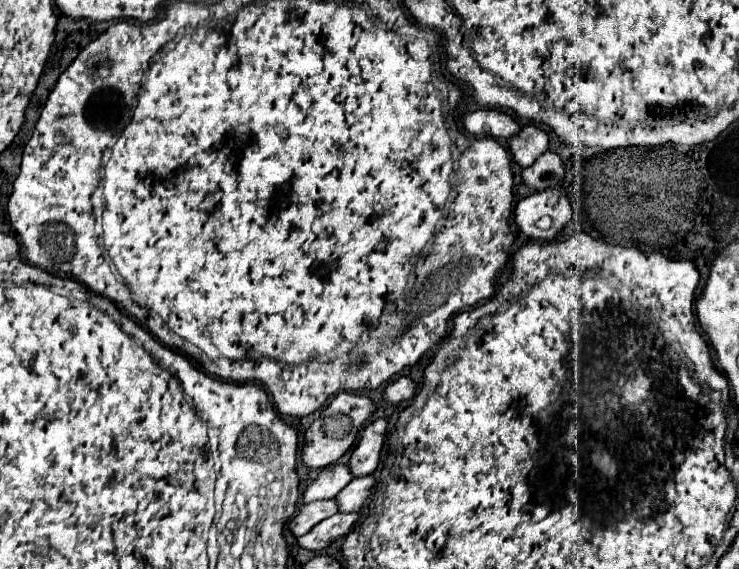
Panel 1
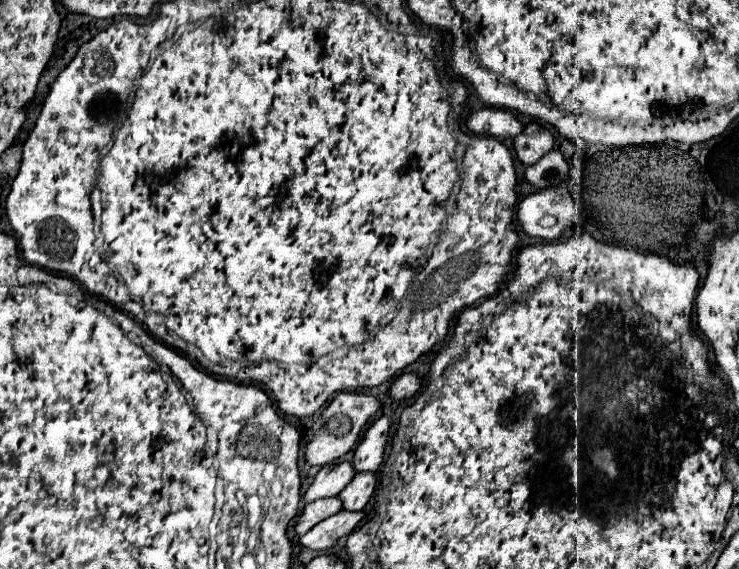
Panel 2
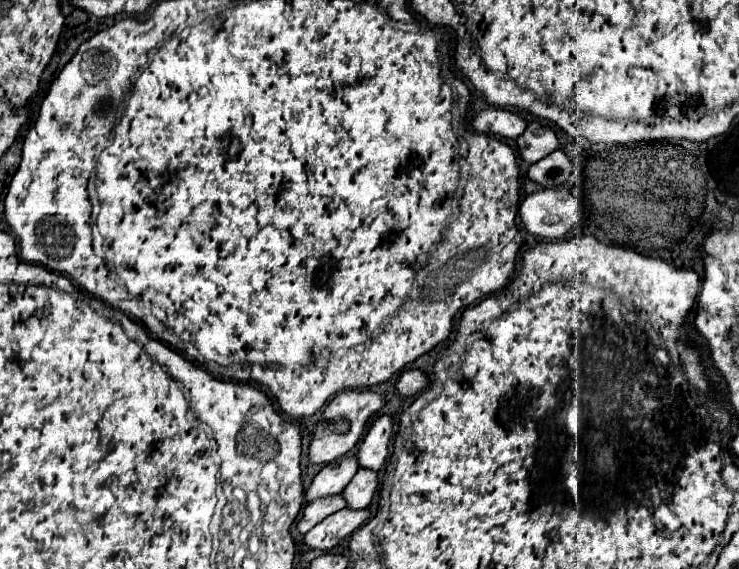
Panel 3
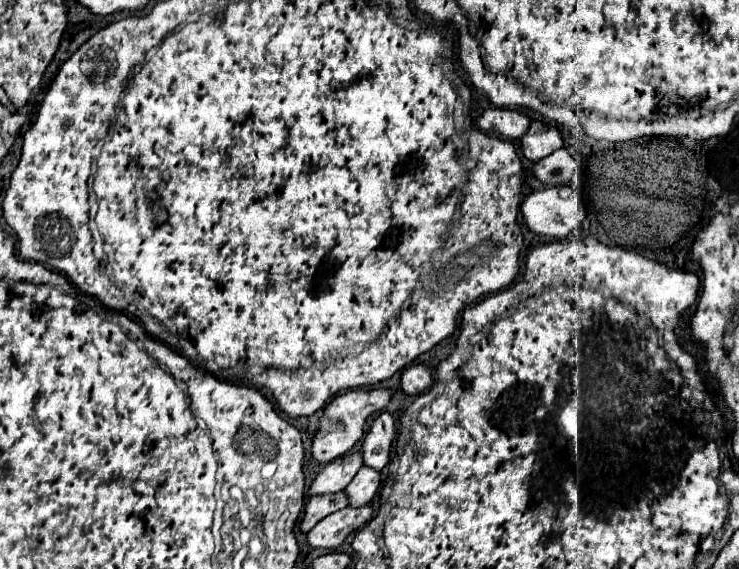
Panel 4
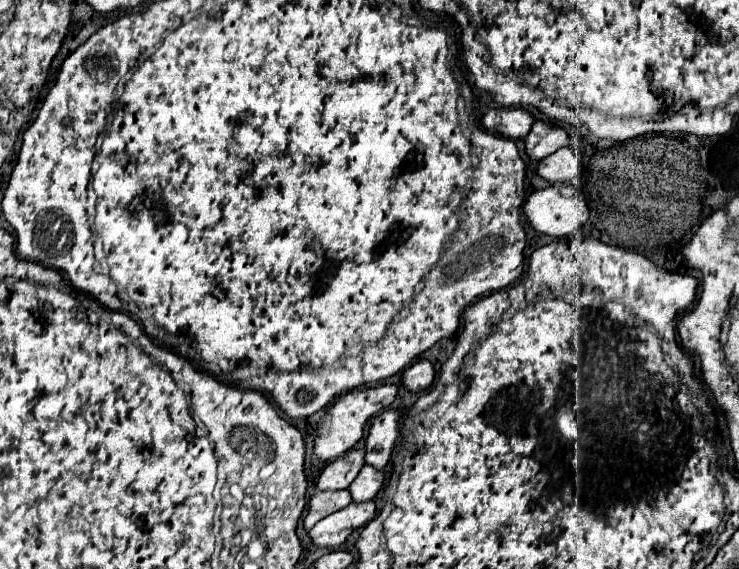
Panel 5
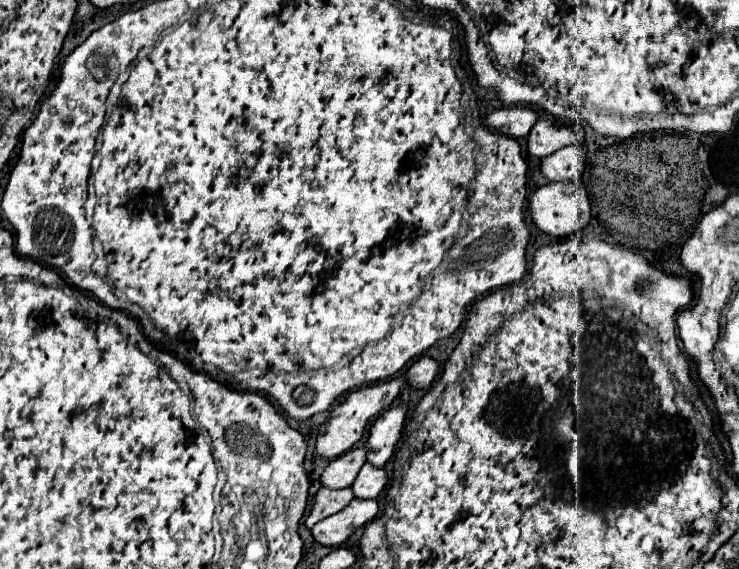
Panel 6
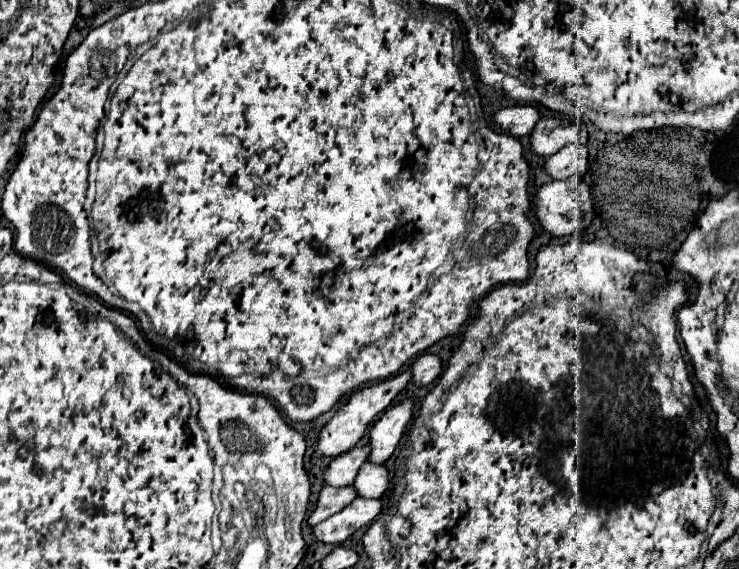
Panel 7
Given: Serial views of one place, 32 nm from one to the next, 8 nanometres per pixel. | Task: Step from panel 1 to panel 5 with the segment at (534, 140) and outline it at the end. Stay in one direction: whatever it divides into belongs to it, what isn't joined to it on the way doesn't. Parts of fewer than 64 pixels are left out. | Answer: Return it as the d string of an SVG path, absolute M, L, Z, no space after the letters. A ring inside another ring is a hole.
M536 120L528 136L524 138L524 150L528 158L532 160L542 160L568 144L570 144L570 136L564 128L552 122L542 122L542 120Z

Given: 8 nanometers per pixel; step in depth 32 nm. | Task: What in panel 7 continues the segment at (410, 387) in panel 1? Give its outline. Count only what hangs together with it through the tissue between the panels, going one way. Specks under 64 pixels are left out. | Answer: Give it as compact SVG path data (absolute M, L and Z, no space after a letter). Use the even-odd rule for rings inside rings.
M422 354L420 358L416 358L416 362L412 364L410 370L412 370L412 382L416 386L428 386L440 376L442 364L440 364L438 356Z

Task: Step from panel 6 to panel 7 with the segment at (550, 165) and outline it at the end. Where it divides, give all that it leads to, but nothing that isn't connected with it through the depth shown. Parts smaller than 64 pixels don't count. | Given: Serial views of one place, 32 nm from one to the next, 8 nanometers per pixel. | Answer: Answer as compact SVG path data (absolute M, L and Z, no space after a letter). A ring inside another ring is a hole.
M568 144L556 154L548 156L544 170L552 180L568 180L572 176L582 176L588 168L588 150L586 146Z

